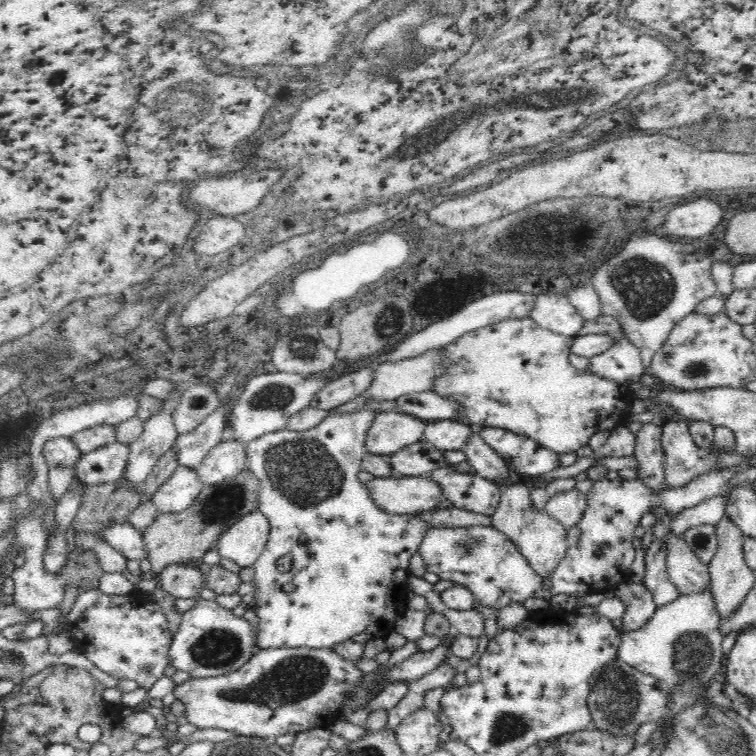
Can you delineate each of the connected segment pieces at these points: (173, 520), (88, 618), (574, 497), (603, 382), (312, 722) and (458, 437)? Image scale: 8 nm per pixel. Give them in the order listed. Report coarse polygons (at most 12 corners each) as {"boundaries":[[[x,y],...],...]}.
{"boundaries":[[[247,469],[141,531],[151,573],[200,560],[259,508]],[[82,591],[66,621],[102,672],[147,690],[174,632],[142,593]],[[574,487],[547,500],[545,511],[568,532],[581,519],[587,498]],[[508,318],[443,347],[434,393],[558,454],[631,413],[567,337]],[[329,648],[257,649],[173,694],[188,723],[328,728],[363,679]],[[456,419],[431,421],[422,440],[441,451],[463,450],[472,433]]]}

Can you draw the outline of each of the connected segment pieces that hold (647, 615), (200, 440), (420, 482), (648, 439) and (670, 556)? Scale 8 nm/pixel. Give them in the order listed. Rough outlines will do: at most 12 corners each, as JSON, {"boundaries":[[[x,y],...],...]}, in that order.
{"boundaries":[[[622,581],[612,593],[625,606],[620,629],[642,628],[657,606],[643,583]],[[222,404],[196,429],[178,435],[179,465],[196,468],[227,438]],[[429,476],[374,477],[365,484],[388,514],[418,514],[445,494]],[[644,423],[635,434],[638,478],[665,491],[662,427]],[[672,533],[663,546],[680,594],[710,591],[709,566]]]}

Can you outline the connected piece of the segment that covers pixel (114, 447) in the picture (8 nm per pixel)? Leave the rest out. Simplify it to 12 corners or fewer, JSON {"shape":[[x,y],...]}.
{"shape":[[129,444],[82,453],[75,468],[88,487],[120,481]]}

